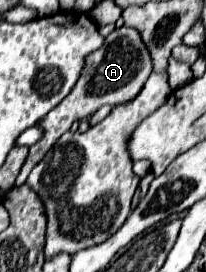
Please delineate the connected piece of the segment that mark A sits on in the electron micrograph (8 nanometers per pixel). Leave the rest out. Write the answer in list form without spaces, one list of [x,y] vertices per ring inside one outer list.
[[[127,26],[115,28],[105,38],[103,46],[99,50],[91,52],[91,56],[87,56],[83,72],[79,74],[75,88],[61,100],[61,104],[57,104],[57,108],[53,108],[37,124],[43,130],[43,138],[29,148],[29,156],[17,176],[17,186],[21,186],[27,180],[31,168],[49,152],[49,148],[59,140],[61,134],[65,134],[71,128],[71,124],[75,120],[83,120],[83,118],[91,116],[95,110],[99,110],[105,104],[119,106],[119,104],[129,102],[131,98],[135,98],[139,94],[139,88],[143,88],[143,84],[147,82],[147,76],[151,74],[151,70],[153,70],[153,64],[151,64],[149,52],[147,52],[139,32],[133,28],[127,28]]]

